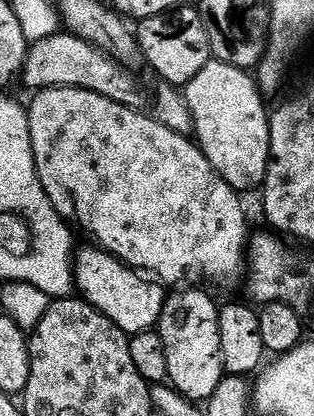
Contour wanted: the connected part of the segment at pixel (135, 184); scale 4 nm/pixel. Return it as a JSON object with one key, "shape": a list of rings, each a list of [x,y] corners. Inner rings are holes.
{"shape":[[[42,87],[35,92],[36,95],[29,103],[26,103],[26,110],[28,113],[28,128],[30,129],[30,149],[32,150],[32,156],[34,157],[34,165],[36,166],[36,172],[38,173],[38,181],[42,185],[42,189],[46,193],[46,197],[50,201],[50,205],[54,205],[54,209],[60,218],[65,221],[71,221],[77,223],[84,231],[89,231],[93,235],[95,242],[104,250],[111,253],[115,259],[121,259],[121,261],[128,267],[135,267],[137,271],[141,273],[147,273],[153,280],[159,281],[164,285],[180,285],[187,281],[189,284],[196,285],[199,279],[228,279],[231,275],[239,276],[242,268],[246,263],[246,244],[250,238],[250,230],[248,231],[248,223],[244,220],[244,207],[240,204],[241,196],[230,185],[226,185],[226,181],[222,181],[222,177],[218,177],[218,173],[210,165],[210,161],[206,161],[206,157],[201,153],[199,146],[188,135],[179,135],[174,133],[174,129],[166,129],[166,125],[162,125],[151,114],[143,115],[143,110],[135,107],[127,107],[122,105],[118,101],[110,101],[110,97],[102,97],[102,93],[94,93],[90,89],[78,89],[77,87]]]}

